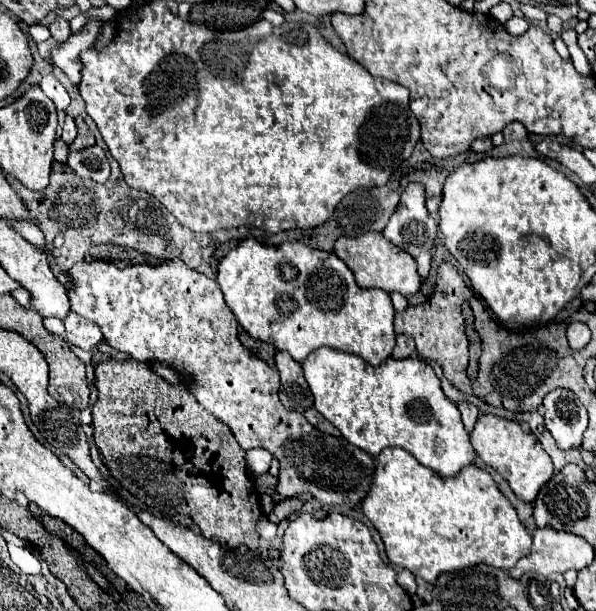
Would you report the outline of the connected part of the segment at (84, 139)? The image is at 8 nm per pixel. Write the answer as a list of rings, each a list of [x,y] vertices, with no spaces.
[[[78,116],[76,118],[76,128],[78,128],[78,136],[76,140],[70,144],[70,148],[86,148],[86,146],[92,146],[94,144],[94,136],[90,134],[88,126],[84,124],[84,118]]]

